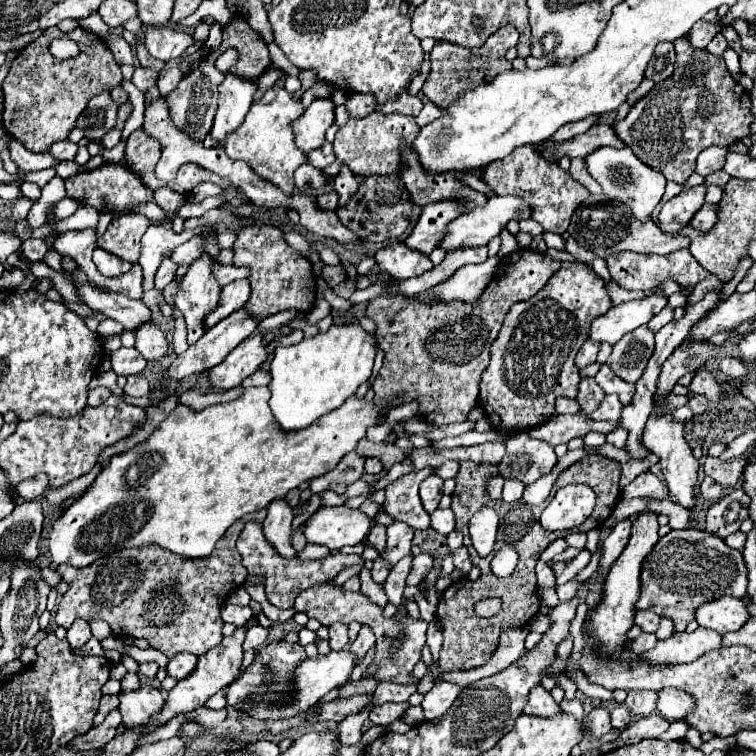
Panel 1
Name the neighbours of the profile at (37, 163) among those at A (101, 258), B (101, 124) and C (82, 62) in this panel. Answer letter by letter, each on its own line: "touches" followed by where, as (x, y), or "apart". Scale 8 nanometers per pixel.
A: apart
B: apart
C: touches (25, 146)

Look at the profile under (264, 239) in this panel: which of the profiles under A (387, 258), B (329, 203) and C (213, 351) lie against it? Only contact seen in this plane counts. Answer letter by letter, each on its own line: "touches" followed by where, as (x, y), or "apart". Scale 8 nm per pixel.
A: apart
B: apart
C: touches (252, 313)

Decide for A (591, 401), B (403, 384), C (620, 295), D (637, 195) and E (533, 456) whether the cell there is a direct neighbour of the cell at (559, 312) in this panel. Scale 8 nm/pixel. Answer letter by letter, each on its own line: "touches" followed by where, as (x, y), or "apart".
A: touches (578, 389)
B: touches (501, 327)
C: touches (608, 294)
D: apart
E: touches (516, 434)

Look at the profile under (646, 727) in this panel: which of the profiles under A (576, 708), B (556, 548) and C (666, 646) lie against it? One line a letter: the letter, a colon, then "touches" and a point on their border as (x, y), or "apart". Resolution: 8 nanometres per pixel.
A: apart
B: apart
C: apart

